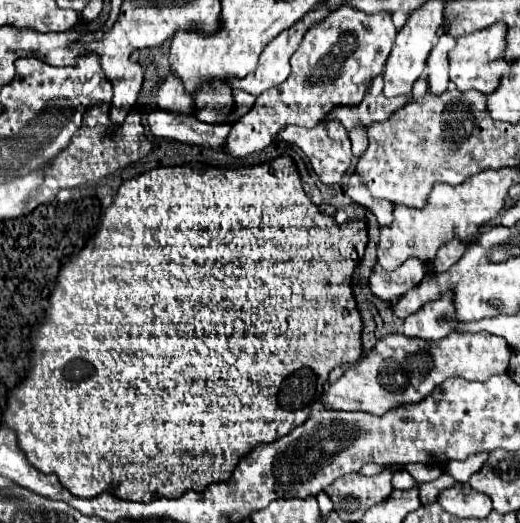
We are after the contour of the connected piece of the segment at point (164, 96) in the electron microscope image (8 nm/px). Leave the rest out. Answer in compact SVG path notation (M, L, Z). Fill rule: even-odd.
M168 74L164 78L164 84L160 86L158 96L156 96L156 106L160 110L178 112L182 116L194 116L194 112L196 112L194 100L186 98L186 94L182 94L182 82L178 82L178 78L174 78L174 74Z

